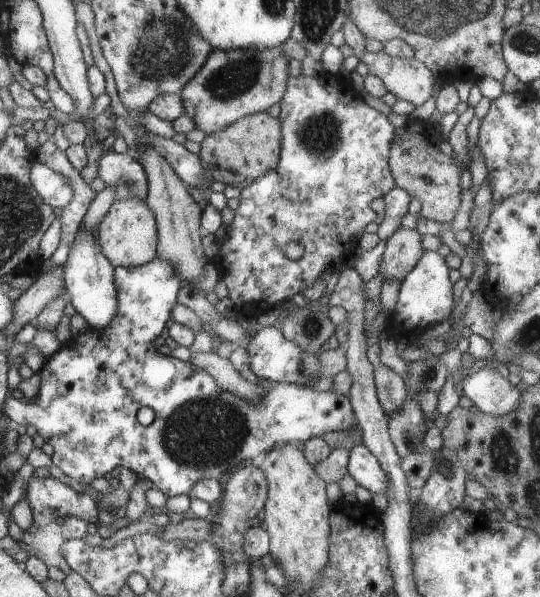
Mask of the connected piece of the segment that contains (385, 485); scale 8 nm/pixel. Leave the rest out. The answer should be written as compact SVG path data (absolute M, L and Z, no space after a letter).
M364 444L354 446L349 452L347 473L358 486L364 486L372 496L385 496L388 499L389 478L378 459Z

